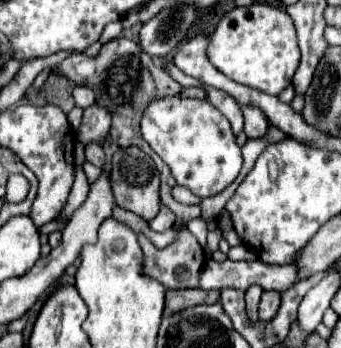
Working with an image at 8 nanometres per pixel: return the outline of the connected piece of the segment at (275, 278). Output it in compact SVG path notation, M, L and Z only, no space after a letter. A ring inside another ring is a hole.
M208 258L200 276L200 288L206 288L206 290L222 290L222 288L246 290L252 284L258 284L264 290L286 292L296 282L298 282L298 266L262 264L260 260L216 262Z

